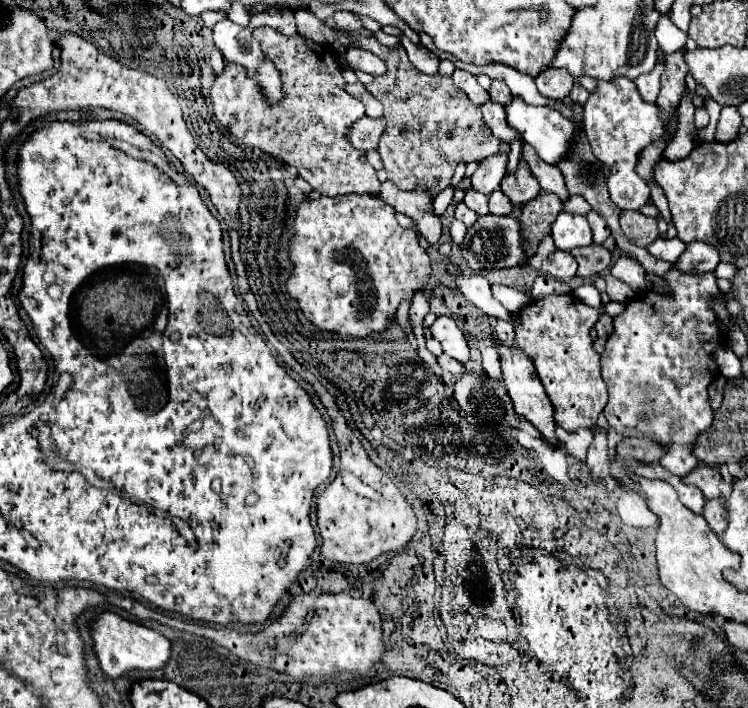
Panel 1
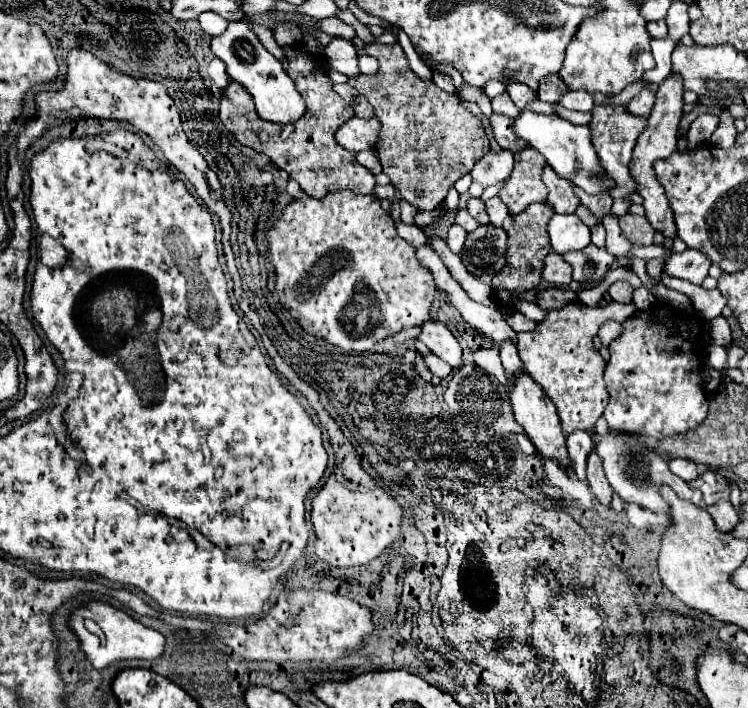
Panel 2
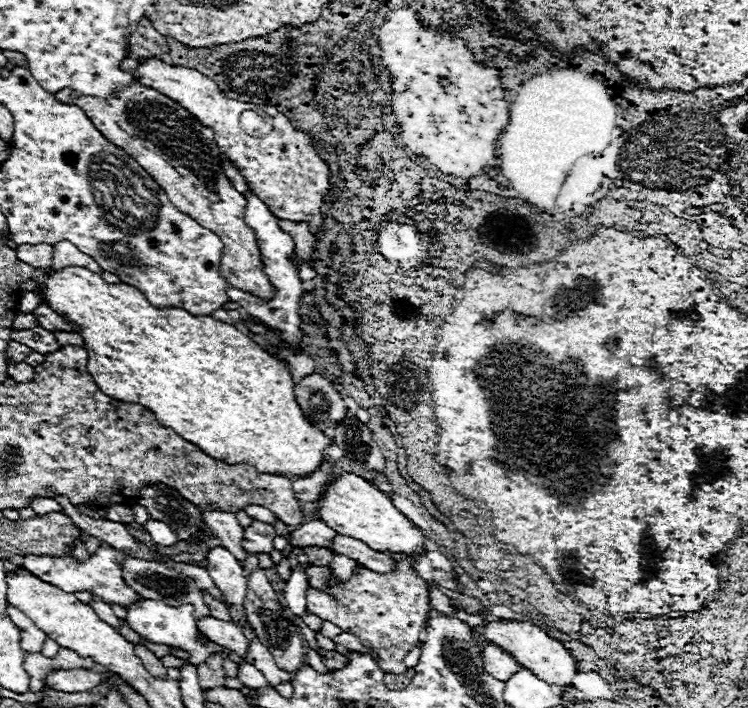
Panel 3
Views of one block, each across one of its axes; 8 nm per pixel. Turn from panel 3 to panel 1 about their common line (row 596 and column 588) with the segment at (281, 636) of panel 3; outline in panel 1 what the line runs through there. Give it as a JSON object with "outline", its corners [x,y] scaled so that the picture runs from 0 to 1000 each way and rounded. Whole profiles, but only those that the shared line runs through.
{"outline":[[[799,345],[770,350],[762,359],[770,364],[770,370],[773,370],[773,384],[770,387],[778,390],[778,393],[802,390],[818,373],[818,359],[807,347],[799,347]]]}

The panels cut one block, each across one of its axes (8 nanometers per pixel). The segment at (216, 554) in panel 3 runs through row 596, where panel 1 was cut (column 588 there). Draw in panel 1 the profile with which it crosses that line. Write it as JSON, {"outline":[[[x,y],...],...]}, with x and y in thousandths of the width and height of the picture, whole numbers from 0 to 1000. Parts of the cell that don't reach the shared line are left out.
{"outline":[[[751,297],[738,316],[738,339],[746,353],[759,356],[765,350],[791,345],[791,325],[781,305],[770,305]]]}

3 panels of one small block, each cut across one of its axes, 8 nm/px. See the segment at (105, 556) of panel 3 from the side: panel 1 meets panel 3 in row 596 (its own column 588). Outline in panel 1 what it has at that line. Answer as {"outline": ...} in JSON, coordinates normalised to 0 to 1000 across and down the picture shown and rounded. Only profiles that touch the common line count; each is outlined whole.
{"outline":[[[824,110],[824,116],[799,116],[799,127],[786,138],[781,150],[781,189],[791,206],[794,220],[816,237],[813,249],[813,271],[818,285],[829,297],[853,297],[869,280],[869,266],[864,257],[848,243],[853,218],[866,206],[874,195],[885,195],[890,186],[901,192],[904,186],[904,167],[896,172],[890,184],[880,167],[880,150],[864,147],[848,116],[840,110]]]}

